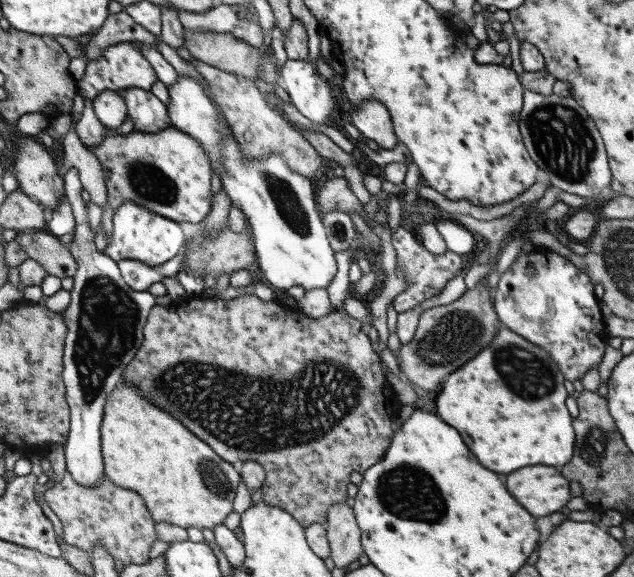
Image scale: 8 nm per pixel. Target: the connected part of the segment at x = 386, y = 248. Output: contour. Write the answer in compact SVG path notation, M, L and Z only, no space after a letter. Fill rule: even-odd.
M328 180L328 182L324 182L324 186L318 188L316 202L318 202L318 208L320 208L322 212L326 212L328 208L338 208L338 210L342 210L342 212L346 212L346 214L358 214L358 216L364 220L364 224L366 224L366 226L368 226L368 228L382 240L382 268L386 270L386 278L382 280L380 296L374 298L372 304L370 304L372 328L378 332L378 338L380 338L380 346L378 346L376 354L380 356L380 350L386 348L388 334L390 334L388 328L386 328L386 320L388 320L388 316L386 316L386 308L388 308L388 304L392 304L392 300L394 300L398 294L402 294L402 292L408 288L408 284L410 284L410 280L400 280L400 278L394 274L394 268L396 268L396 252L394 252L394 246L392 246L392 240L390 240L390 238L392 238L392 232L390 232L390 228L386 228L384 224L378 224L378 222L374 220L372 214L370 214L370 216L364 214L364 204L354 196L354 192L350 192L350 186L348 186L346 180Z

